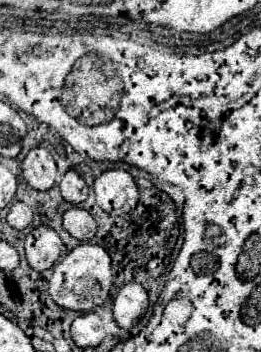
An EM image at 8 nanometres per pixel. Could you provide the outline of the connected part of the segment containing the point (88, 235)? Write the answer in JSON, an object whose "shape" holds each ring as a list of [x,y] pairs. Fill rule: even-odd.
{"shape":[[[71,207],[63,213],[63,227],[79,241],[89,241],[93,239],[95,231],[97,231],[97,223],[91,217],[89,211],[85,211],[83,207]]]}

